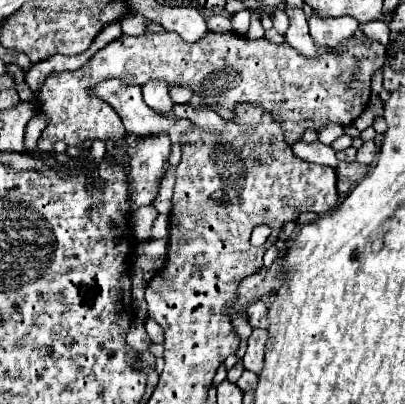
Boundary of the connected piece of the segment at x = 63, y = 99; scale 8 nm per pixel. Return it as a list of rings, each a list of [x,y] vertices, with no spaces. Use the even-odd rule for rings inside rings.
[[[208,31],[208,35],[204,35],[204,39],[198,39],[196,43],[184,43],[184,39],[180,39],[180,35],[176,35],[176,33],[146,33],[140,37],[120,35],[116,41],[108,43],[106,47],[96,51],[94,57],[84,67],[80,67],[76,71],[66,71],[66,73],[52,73],[44,81],[44,87],[40,91],[40,103],[42,103],[44,115],[48,115],[50,123],[44,129],[36,151],[52,153],[52,145],[56,141],[64,141],[66,145],[92,143],[96,139],[120,141],[126,131],[122,127],[118,113],[108,103],[90,95],[90,91],[88,91],[94,83],[106,81],[110,77],[124,79],[126,83],[142,85],[144,103],[148,103],[148,107],[152,107],[154,111],[160,111],[160,113],[168,113],[174,107],[174,103],[168,97],[168,85],[192,87],[192,91],[194,91],[194,97],[190,101],[192,107],[200,107],[200,105],[216,107],[218,105],[218,107],[234,109],[238,103],[252,103],[252,105],[266,107],[272,111],[272,115],[276,115],[280,119],[280,125],[284,127],[284,137],[286,137],[288,145],[294,145],[296,141],[300,141],[306,129],[312,129],[318,133],[328,123],[352,125],[360,117],[360,113],[368,107],[370,81],[372,81],[374,73],[380,71],[384,65],[386,47],[374,39],[356,41],[354,37],[342,41],[336,47],[322,47],[322,45],[316,45],[316,47],[320,47],[320,55],[316,55],[312,59],[304,59],[304,55],[300,55],[288,43],[274,45],[266,39],[252,41],[252,39],[246,39],[244,35],[238,35],[232,31],[228,31],[228,33]]]

